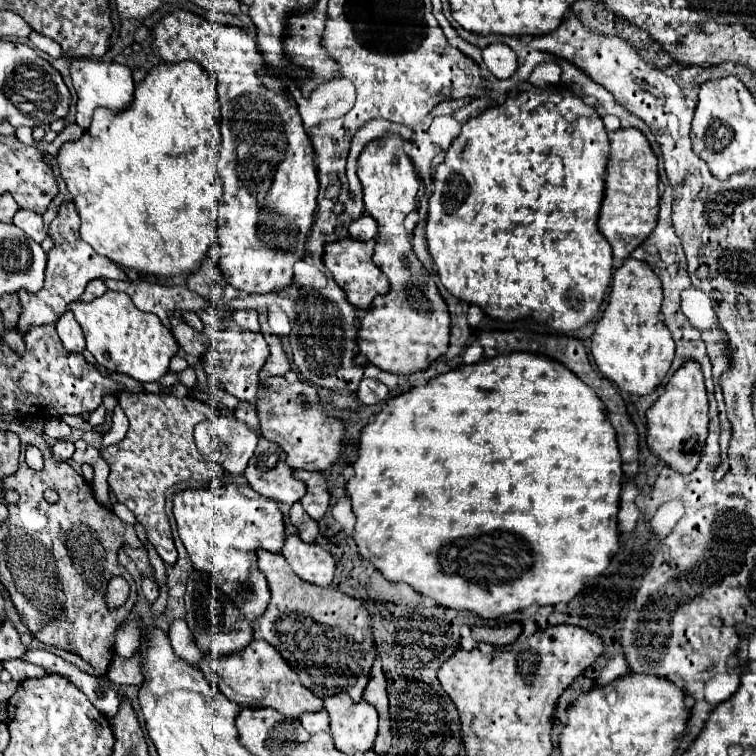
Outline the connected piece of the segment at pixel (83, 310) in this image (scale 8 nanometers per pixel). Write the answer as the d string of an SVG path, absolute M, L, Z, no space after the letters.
M106 291L90 303L70 303L68 309L84 331L86 349L96 357L96 363L110 373L130 375L140 383L158 381L168 371L170 359L178 351L178 341L170 329L164 327L156 315L136 309L126 293Z

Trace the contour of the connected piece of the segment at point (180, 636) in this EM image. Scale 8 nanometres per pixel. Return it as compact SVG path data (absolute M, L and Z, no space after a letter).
M176 619L176 621L172 623L168 637L170 637L170 643L172 643L174 653L176 653L180 659L184 659L184 661L190 663L190 665L198 665L198 661L202 661L204 655L202 655L200 649L196 647L192 633L190 633L188 625L186 625L182 619Z

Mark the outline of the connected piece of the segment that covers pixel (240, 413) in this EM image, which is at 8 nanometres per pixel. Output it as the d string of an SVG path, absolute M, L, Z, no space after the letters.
M240 401L238 407L236 407L236 411L234 411L234 415L236 415L238 419L246 421L254 431L260 429L260 425L258 425L258 417L256 417L256 407L254 407L252 403L248 403L248 401Z

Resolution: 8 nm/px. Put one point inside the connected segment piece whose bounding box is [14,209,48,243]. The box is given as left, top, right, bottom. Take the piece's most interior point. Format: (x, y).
(26, 220)

